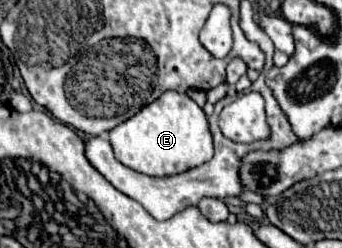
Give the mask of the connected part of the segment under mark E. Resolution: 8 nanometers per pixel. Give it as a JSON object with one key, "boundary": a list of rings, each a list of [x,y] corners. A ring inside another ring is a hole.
{"boundary":[[[173,90],[165,92],[161,98],[141,108],[135,116],[115,126],[109,132],[109,142],[115,158],[121,164],[153,178],[187,172],[213,156],[213,140],[207,126],[207,116],[187,94],[177,94]]]}

